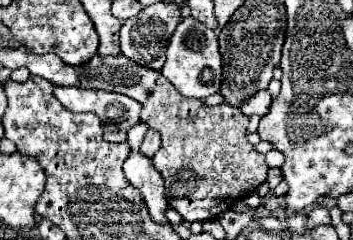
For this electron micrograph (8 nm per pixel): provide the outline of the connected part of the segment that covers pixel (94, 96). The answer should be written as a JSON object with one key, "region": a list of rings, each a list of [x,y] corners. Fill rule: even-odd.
{"region":[[[55,86],[55,98],[71,112],[95,112],[107,128],[115,132],[127,132],[139,122],[141,104],[127,96],[75,86]]]}

